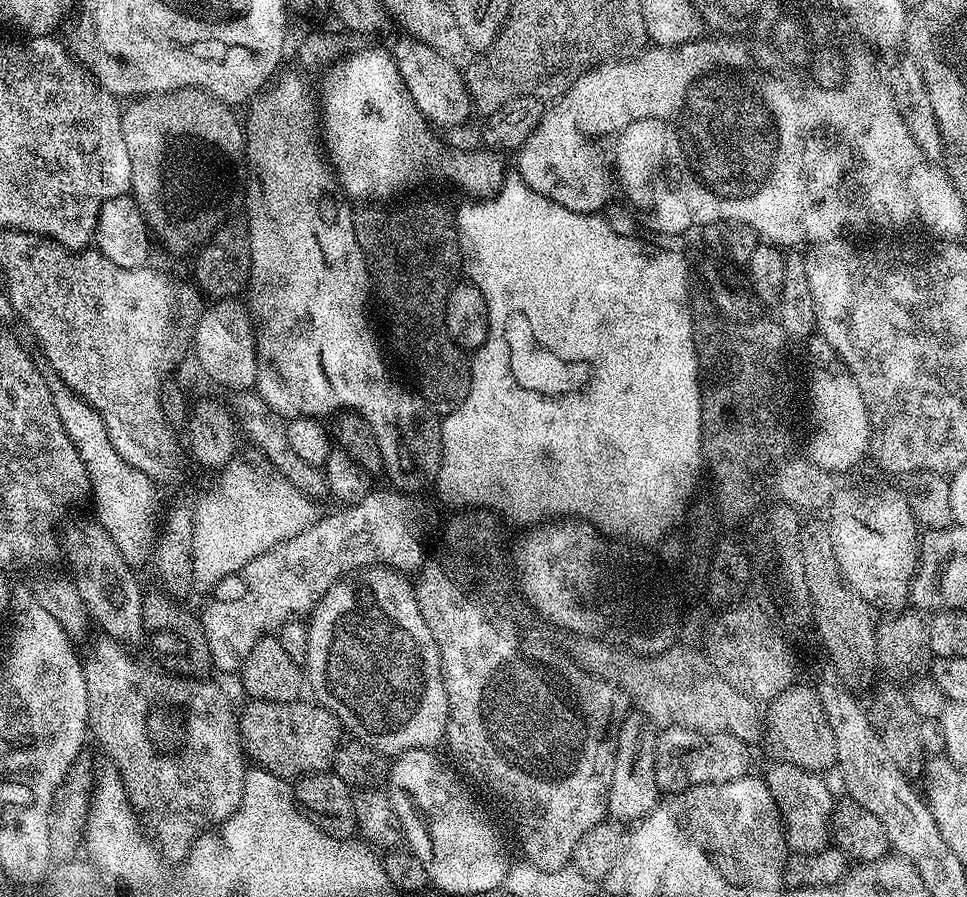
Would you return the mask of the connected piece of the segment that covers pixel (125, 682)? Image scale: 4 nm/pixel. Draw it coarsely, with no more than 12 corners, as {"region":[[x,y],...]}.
{"region":[[106,635],[88,726],[160,855],[242,802],[238,716],[211,679]]}

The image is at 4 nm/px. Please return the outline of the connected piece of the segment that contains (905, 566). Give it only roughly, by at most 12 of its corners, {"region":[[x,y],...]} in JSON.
{"region":[[841,487],[826,527],[842,578],[909,603],[918,525],[895,487]]}

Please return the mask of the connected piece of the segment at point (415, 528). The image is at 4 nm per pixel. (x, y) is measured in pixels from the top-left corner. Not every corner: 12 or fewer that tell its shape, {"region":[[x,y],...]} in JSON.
{"region":[[373,490],[266,550],[199,613],[216,672],[369,568],[419,573],[416,494]]}

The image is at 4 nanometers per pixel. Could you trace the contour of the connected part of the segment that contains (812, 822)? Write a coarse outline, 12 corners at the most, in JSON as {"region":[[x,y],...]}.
{"region":[[815,772],[764,776],[795,855],[829,845],[836,796]]}

